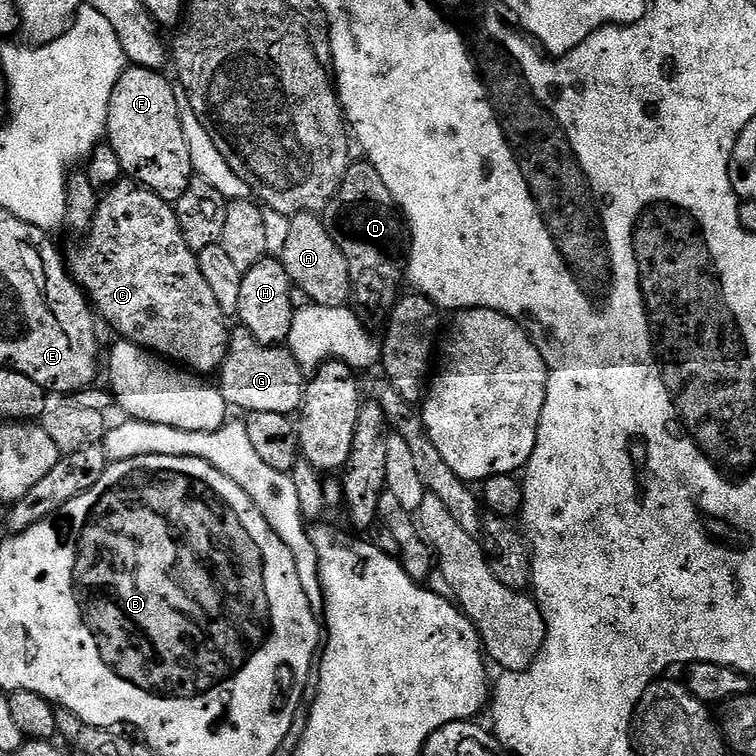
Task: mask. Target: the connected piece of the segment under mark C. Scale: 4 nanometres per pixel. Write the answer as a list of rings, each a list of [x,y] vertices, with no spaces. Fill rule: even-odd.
[[[122,178],[118,183],[113,184],[99,197],[92,229],[86,234],[84,245],[72,256],[72,269],[70,275],[77,284],[80,285],[85,296],[88,297],[91,307],[95,309],[100,316],[109,324],[116,328],[116,336],[134,342],[139,348],[146,348],[149,352],[185,369],[191,370],[196,374],[205,374],[204,372],[219,373],[220,365],[223,364],[228,353],[229,329],[224,329],[226,317],[224,311],[218,306],[218,298],[214,298],[214,290],[206,283],[206,278],[202,278],[202,270],[197,253],[186,246],[186,240],[182,238],[182,230],[178,226],[175,207],[169,201],[158,198],[158,194],[151,192],[149,188],[143,188],[131,178]]]

